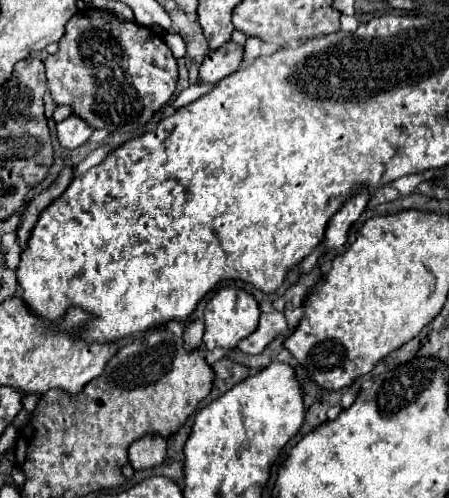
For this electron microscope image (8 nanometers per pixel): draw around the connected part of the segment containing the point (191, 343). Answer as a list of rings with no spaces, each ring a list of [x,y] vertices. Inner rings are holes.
[[[197,320],[197,322],[191,322],[185,332],[183,332],[183,342],[185,342],[185,350],[193,350],[193,348],[199,348],[203,342],[203,322]]]

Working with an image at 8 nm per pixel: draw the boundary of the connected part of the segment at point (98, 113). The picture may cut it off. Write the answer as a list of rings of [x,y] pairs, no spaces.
[[[97,8],[81,10],[67,22],[59,50],[49,54],[43,64],[53,102],[57,106],[71,106],[73,114],[83,118],[91,128],[109,132],[135,132],[141,128],[153,112],[169,102],[179,78],[177,60],[157,34],[135,22],[121,22],[111,12]]]

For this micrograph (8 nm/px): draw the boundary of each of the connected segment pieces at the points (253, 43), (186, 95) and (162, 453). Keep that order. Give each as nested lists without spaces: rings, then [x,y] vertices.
[[[247,38],[243,60],[245,60],[245,62],[251,62],[255,56],[259,56],[259,48],[261,48],[261,44],[263,44],[263,42],[261,42],[259,38]]]
[[[199,83],[191,85],[177,96],[172,103],[172,107],[175,109],[183,107],[195,101],[197,98],[211,92],[213,88],[214,85],[212,84]]]
[[[147,434],[129,448],[129,462],[135,470],[145,470],[163,464],[167,456],[167,440],[157,434]]]

